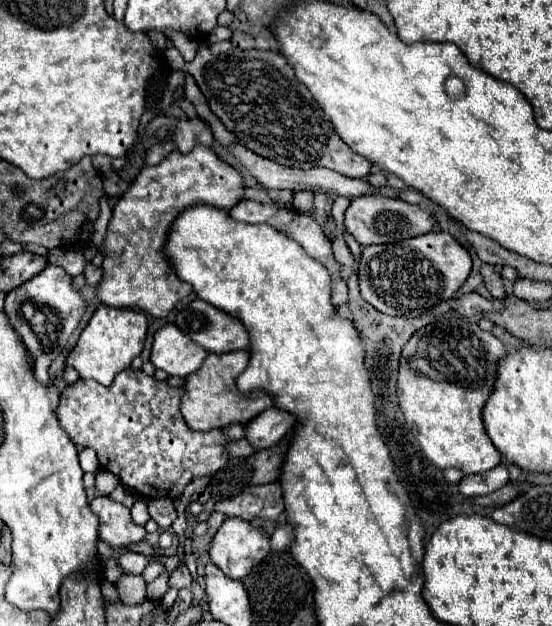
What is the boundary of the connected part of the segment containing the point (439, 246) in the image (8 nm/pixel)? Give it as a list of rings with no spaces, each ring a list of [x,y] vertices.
[[[436,230],[394,244],[366,246],[358,262],[360,294],[386,316],[420,318],[436,304],[452,300],[470,270],[470,254],[450,234]]]

